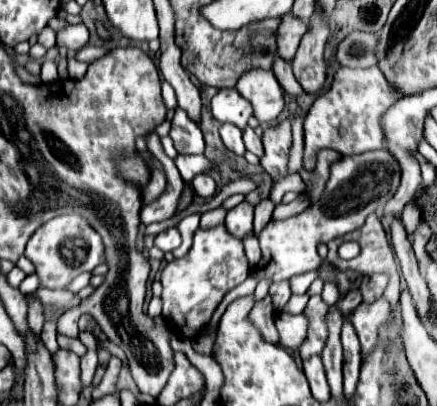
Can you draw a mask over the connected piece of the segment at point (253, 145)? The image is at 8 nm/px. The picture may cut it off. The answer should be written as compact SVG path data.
M246 127L244 129L244 143L246 143L246 149L248 151L252 151L254 155L262 155L262 141L260 141L260 137L254 133L254 129L252 127Z

